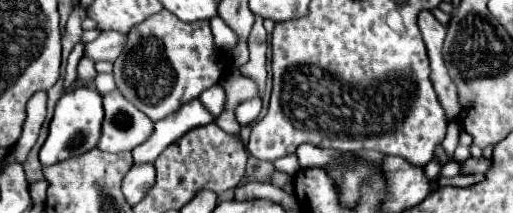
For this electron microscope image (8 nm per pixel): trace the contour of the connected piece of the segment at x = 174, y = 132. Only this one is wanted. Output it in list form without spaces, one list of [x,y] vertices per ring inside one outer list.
[[[199,98],[195,102],[187,102],[187,106],[181,106],[171,118],[163,118],[155,122],[155,130],[147,142],[137,146],[133,150],[133,160],[135,164],[143,162],[155,162],[155,158],[175,140],[179,140],[187,130],[203,126],[213,122],[213,114],[203,106]]]

